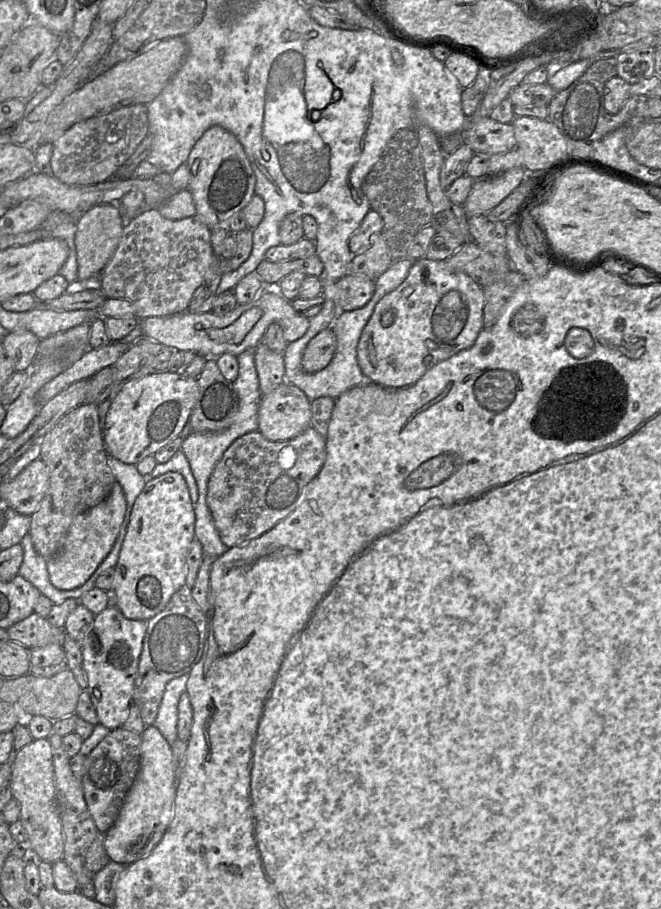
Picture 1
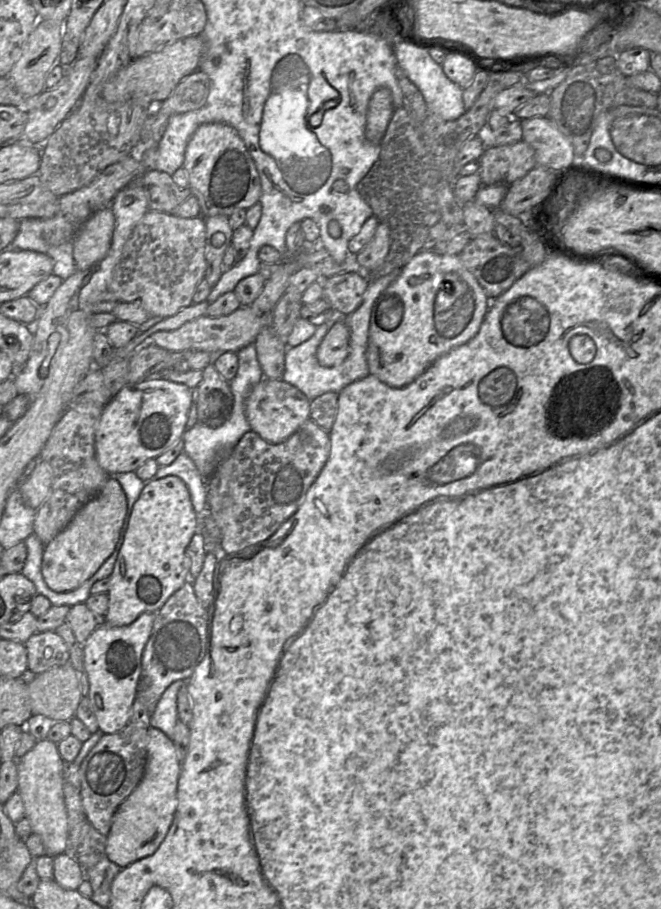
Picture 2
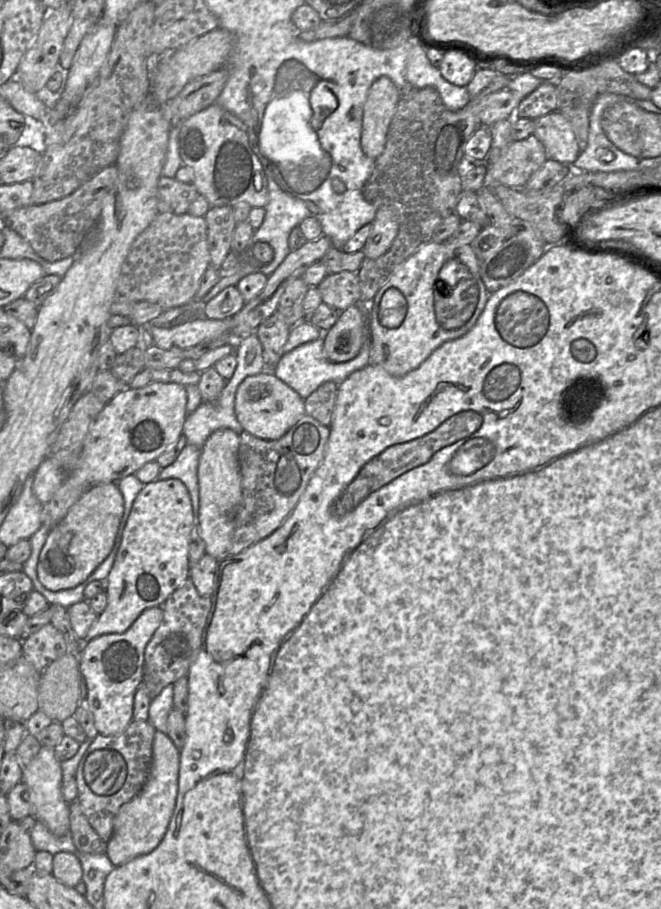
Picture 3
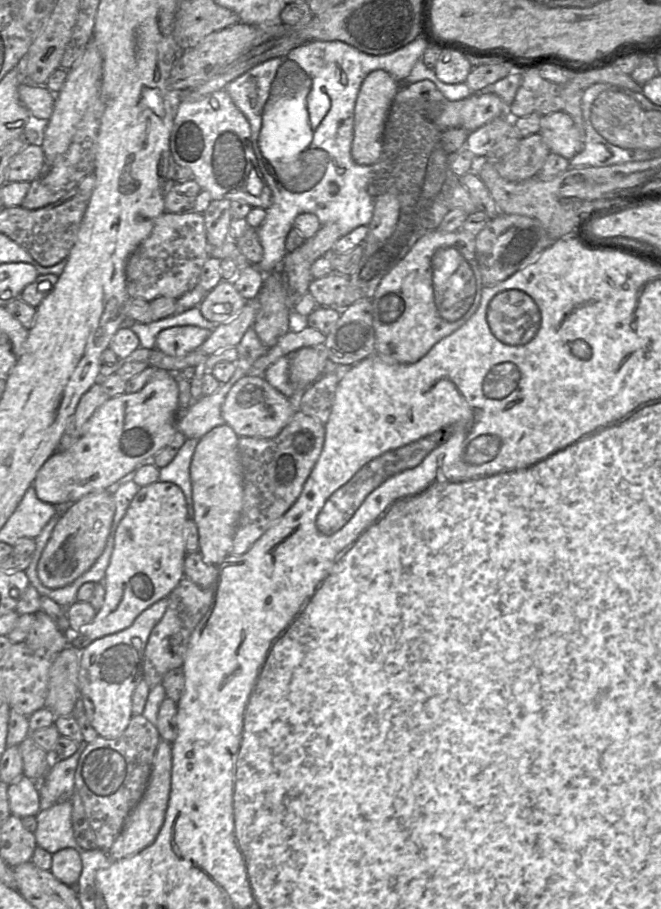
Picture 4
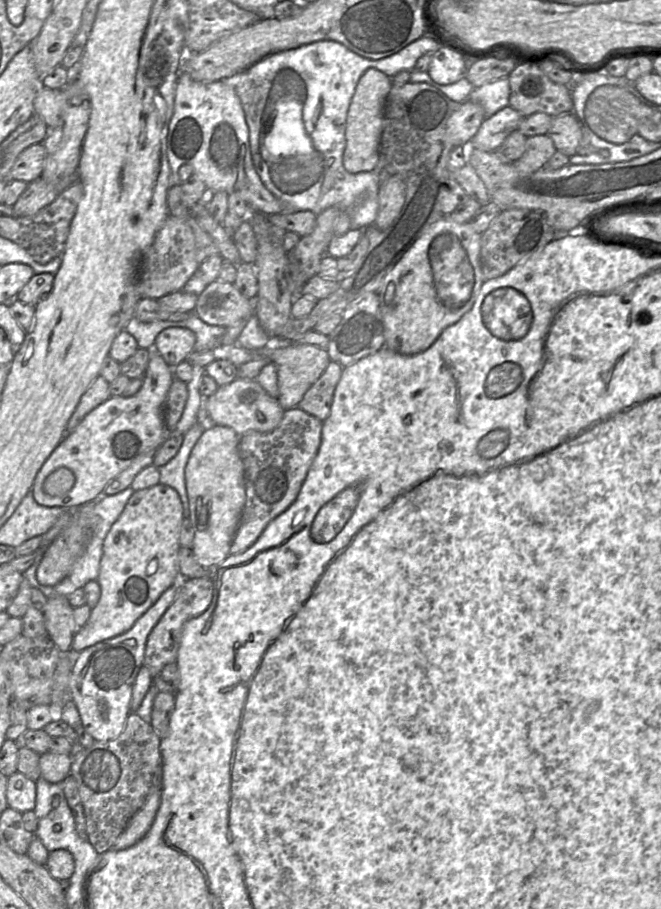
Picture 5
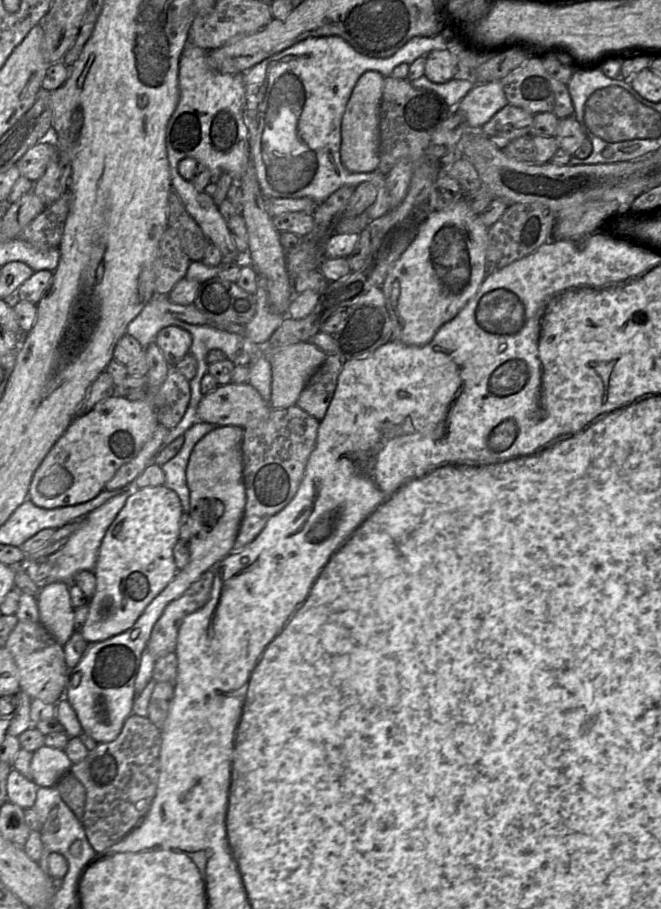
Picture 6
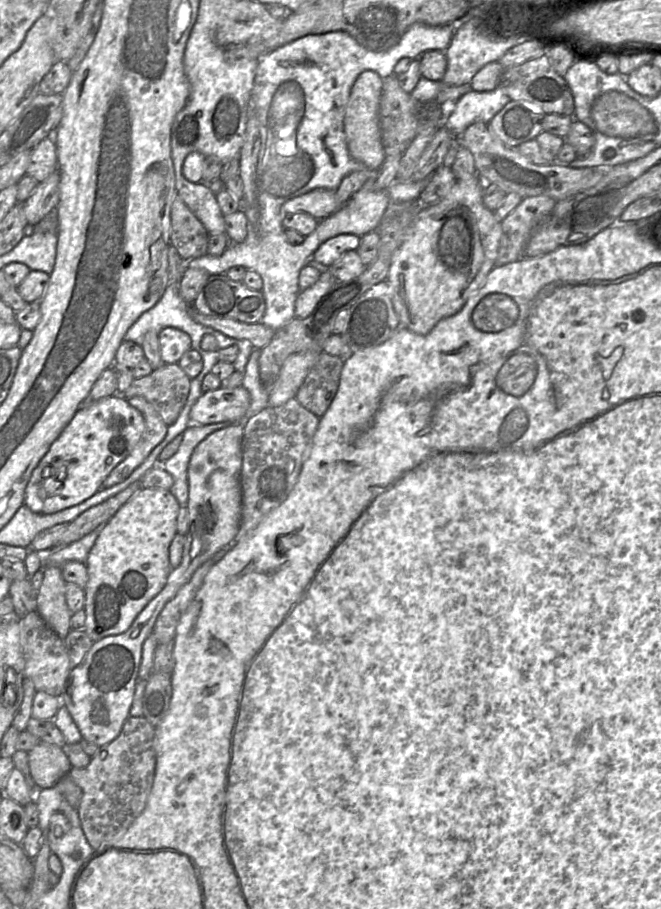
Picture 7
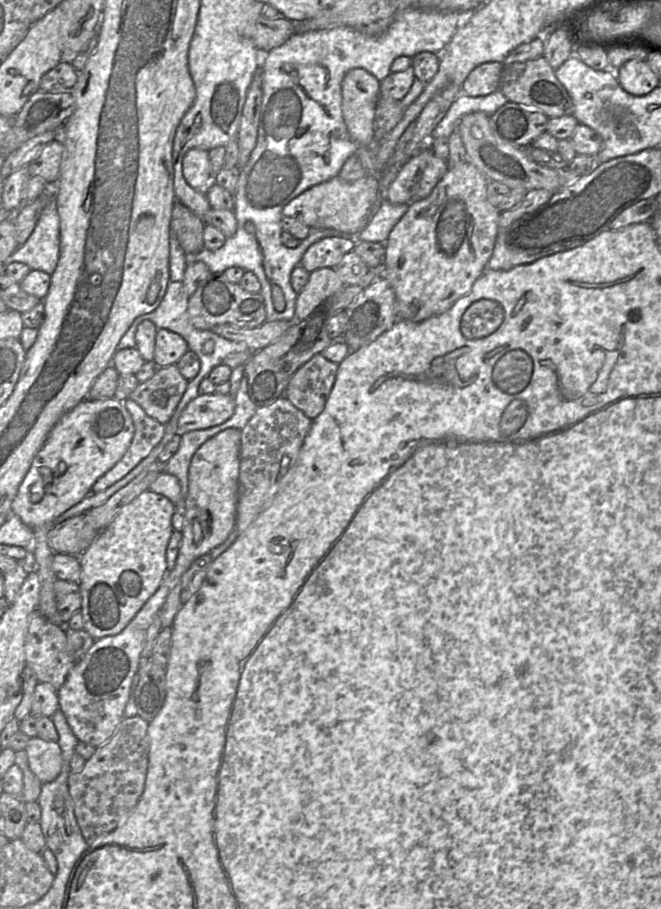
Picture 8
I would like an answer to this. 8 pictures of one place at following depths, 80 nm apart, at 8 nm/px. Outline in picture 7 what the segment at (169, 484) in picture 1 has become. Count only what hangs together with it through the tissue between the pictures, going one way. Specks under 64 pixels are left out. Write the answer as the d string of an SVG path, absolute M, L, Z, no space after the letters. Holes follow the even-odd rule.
M140 488L103 525L95 544L88 554L86 567L88 582L84 587L86 614L84 631L93 641L125 632L140 611L165 586L172 570L169 562L169 547L177 534L177 516L180 505L170 490L162 488Z

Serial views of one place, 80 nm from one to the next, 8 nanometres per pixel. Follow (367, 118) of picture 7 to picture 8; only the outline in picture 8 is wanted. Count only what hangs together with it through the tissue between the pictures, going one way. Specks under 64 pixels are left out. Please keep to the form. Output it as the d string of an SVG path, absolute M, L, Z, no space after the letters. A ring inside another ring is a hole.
M362 68L346 73L342 81L342 114L351 139L359 146L369 145L375 138L375 111L380 97L380 81Z

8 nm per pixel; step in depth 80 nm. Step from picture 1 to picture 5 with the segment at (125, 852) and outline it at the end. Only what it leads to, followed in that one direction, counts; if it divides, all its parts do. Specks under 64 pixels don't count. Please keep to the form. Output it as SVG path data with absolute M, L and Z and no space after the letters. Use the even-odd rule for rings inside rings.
M160 774L143 807L130 819L112 849L124 850L139 842L150 830L161 803Z

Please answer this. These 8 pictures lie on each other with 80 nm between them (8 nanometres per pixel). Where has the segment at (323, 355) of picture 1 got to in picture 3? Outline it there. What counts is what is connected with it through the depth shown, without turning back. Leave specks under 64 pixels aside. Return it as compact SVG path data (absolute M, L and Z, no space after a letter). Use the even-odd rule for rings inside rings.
M358 301L340 311L336 323L325 333L324 351L331 362L355 358L369 337L369 302Z

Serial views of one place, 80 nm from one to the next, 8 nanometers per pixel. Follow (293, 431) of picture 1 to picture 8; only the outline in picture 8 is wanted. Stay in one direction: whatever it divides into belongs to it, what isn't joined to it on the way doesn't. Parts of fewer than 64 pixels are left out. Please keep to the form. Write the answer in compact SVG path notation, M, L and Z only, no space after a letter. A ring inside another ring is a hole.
M199 394L181 412L176 434L219 425L231 417L235 409L235 396L230 394Z

